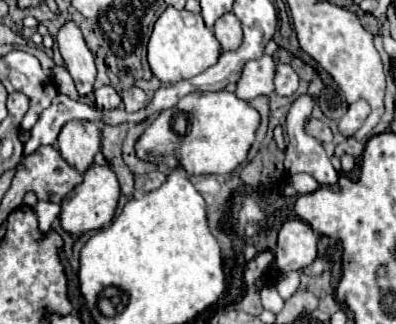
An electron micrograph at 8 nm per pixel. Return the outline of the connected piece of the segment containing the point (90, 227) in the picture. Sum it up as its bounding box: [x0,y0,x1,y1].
[60,165,120,235]

